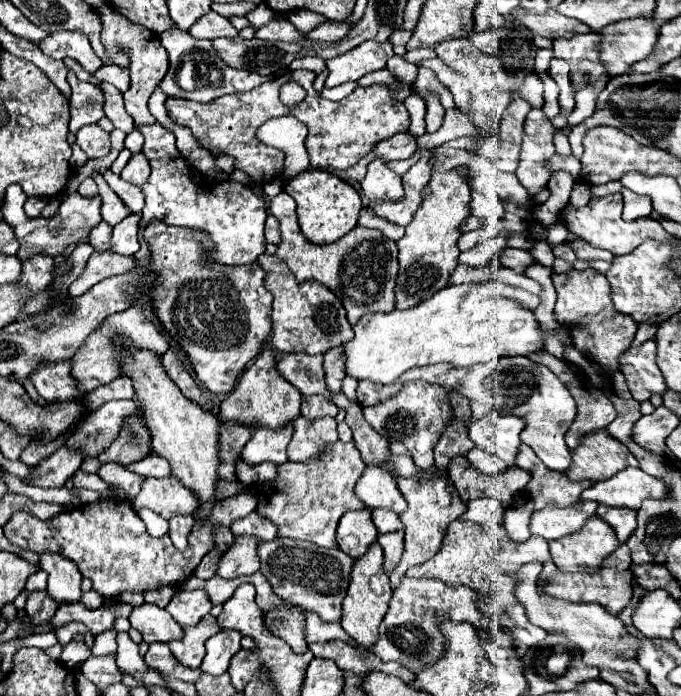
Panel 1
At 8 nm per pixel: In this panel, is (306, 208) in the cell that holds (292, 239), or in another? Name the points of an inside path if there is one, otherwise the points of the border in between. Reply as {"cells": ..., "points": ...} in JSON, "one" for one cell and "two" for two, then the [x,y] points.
{"cells":"two","points":[[283,191],[295,200],[302,234],[309,241],[317,245],[334,243],[357,225]]}

